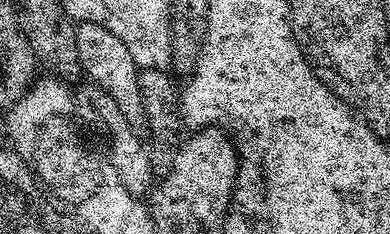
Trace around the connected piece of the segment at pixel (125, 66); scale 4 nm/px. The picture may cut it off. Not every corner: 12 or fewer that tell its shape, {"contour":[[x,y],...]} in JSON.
{"contour":[[101,23],[75,26],[79,68],[150,138],[140,68]]}

